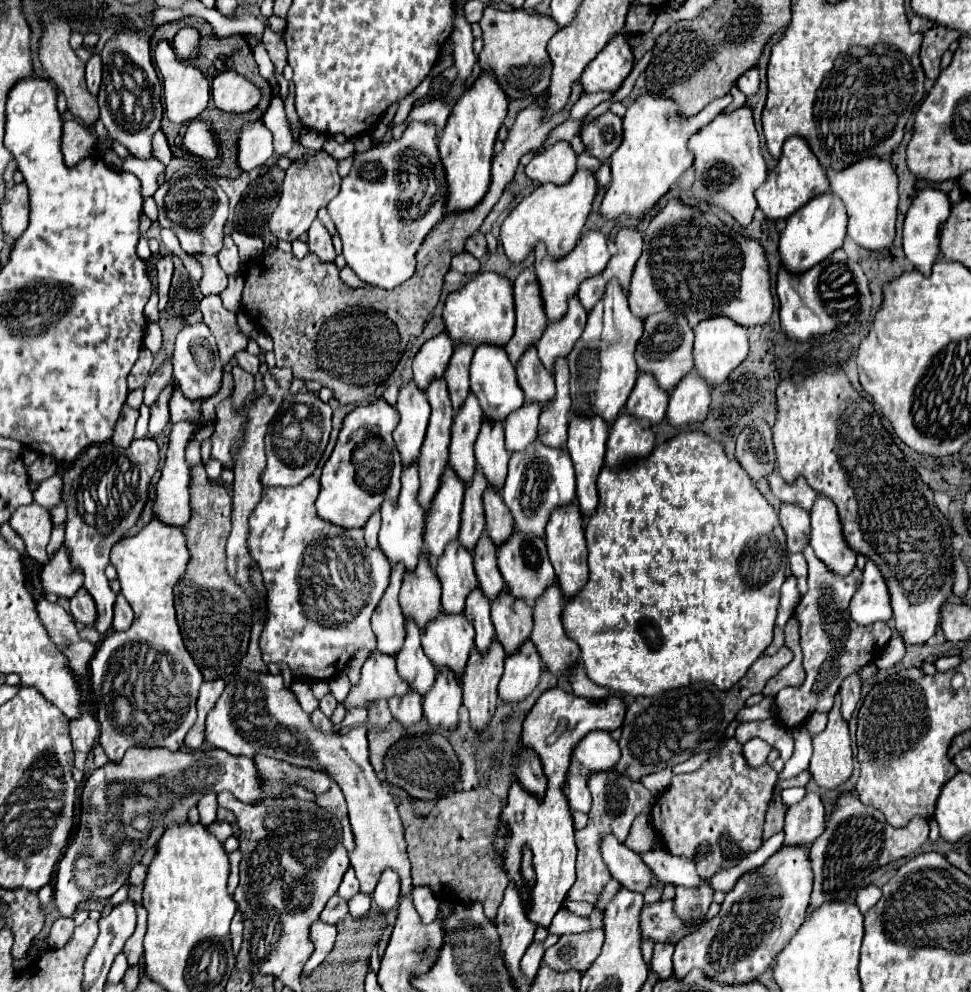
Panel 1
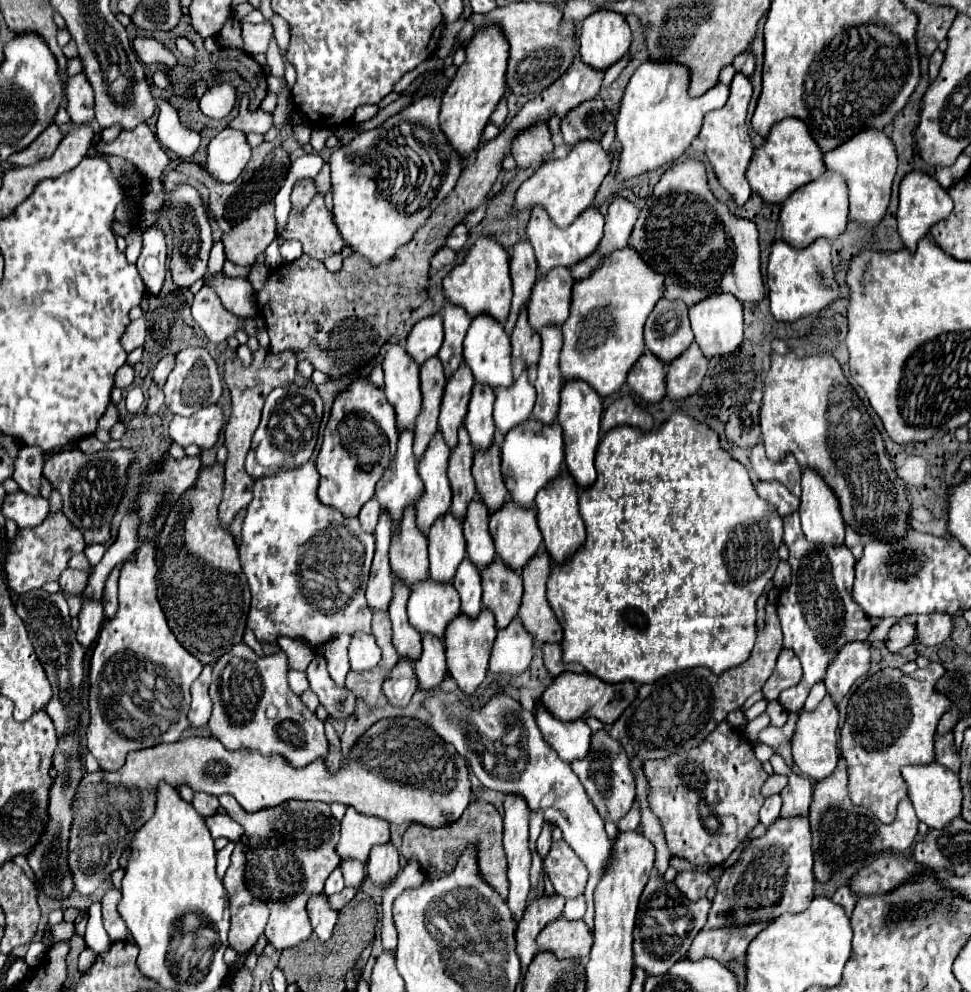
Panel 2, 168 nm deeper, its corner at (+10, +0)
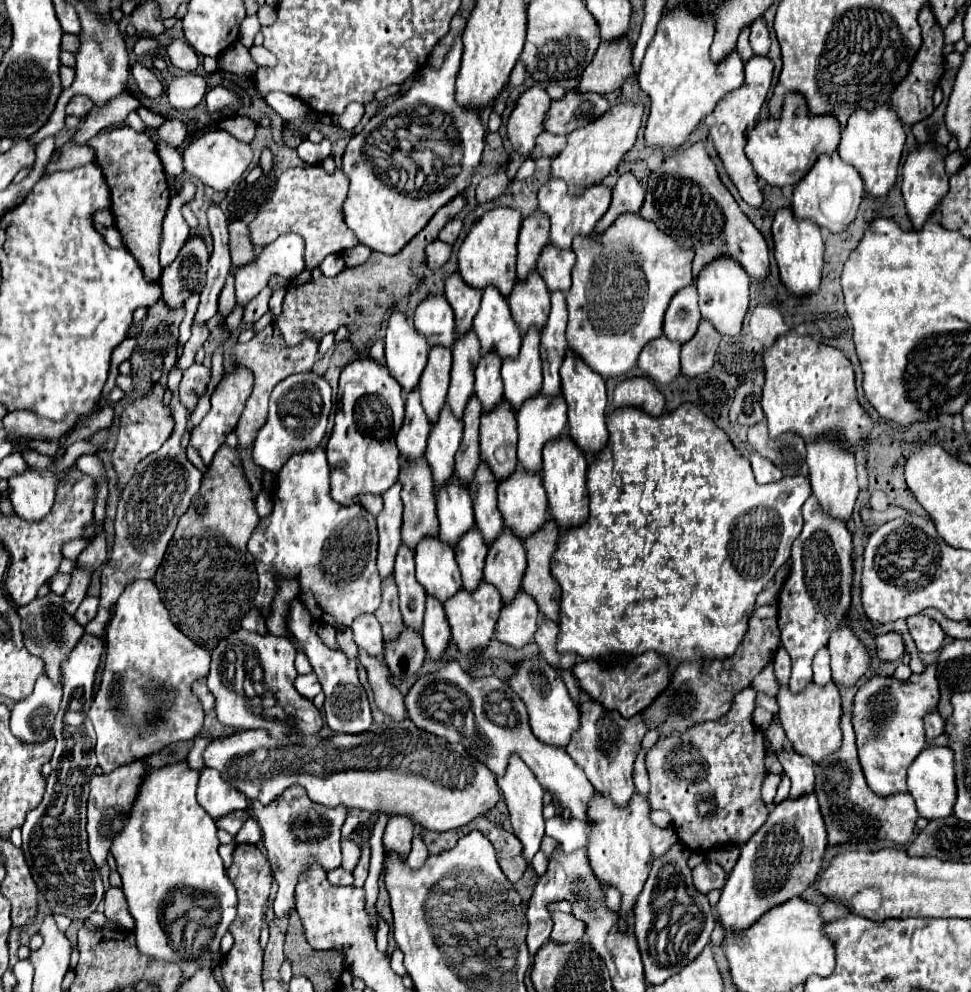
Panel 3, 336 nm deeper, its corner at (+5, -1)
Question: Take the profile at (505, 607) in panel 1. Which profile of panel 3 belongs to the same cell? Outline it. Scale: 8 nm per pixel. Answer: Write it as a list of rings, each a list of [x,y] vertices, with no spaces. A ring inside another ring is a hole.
[[[503,529],[499,541],[489,547],[485,559],[485,581],[499,591],[503,603],[511,603],[521,591],[525,569],[527,557],[523,543]]]

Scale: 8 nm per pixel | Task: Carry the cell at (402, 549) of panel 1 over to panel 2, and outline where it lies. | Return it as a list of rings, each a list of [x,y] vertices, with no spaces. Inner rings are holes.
[[[400,432],[398,450],[392,456],[390,470],[384,472],[382,480],[376,486],[376,500],[380,502],[380,508],[390,514],[394,524],[400,522],[406,506],[416,504],[422,494],[422,480],[416,470],[418,462],[414,460],[412,444],[414,432]]]

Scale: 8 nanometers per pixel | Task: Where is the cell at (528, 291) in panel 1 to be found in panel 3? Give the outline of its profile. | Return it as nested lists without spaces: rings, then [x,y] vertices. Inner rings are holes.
[[[539,209],[531,217],[523,219],[521,231],[519,231],[519,245],[517,245],[517,253],[519,253],[517,255],[517,281],[519,283],[523,283],[527,275],[535,271],[537,259],[543,247],[547,245],[547,237],[549,237],[547,217],[543,217]]]

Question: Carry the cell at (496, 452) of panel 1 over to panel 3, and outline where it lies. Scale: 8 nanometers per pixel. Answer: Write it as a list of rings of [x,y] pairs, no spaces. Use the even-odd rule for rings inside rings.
[[[495,357],[479,359],[475,369],[475,395],[481,401],[483,413],[493,411],[503,401],[503,379],[501,379],[501,363]]]

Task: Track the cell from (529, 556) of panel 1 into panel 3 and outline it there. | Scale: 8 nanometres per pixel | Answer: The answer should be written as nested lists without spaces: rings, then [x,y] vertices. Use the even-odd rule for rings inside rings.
[[[517,469],[509,479],[499,485],[499,511],[505,521],[505,529],[513,531],[521,541],[537,533],[547,517],[547,495],[541,477],[531,477]]]

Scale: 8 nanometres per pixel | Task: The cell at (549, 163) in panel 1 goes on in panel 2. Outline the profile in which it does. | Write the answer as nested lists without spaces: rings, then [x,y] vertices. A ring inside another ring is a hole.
[[[534,124],[534,128],[526,128],[526,132],[520,132],[514,144],[510,144],[510,150],[520,168],[528,168],[536,162],[542,162],[544,156],[554,150],[548,126]]]

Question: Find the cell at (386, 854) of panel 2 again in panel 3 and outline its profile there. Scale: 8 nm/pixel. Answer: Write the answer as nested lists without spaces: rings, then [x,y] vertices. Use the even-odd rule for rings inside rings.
[[[393,817],[387,821],[383,845],[385,853],[399,853],[399,857],[407,857],[411,851],[411,839],[413,839],[415,823],[407,817]]]

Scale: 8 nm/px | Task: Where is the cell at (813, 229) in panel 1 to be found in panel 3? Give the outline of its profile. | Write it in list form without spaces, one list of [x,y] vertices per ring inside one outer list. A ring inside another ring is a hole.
[[[833,153],[819,157],[815,169],[811,169],[811,173],[807,173],[799,187],[795,187],[791,209],[797,221],[815,221],[819,227],[831,233],[841,233],[855,219],[863,195],[863,179],[859,179],[859,173],[851,165],[841,161],[837,153]]]

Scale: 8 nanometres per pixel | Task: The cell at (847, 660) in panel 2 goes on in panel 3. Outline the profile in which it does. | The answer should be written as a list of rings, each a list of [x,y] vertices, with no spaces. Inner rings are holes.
[[[841,629],[829,641],[833,681],[843,687],[853,687],[871,667],[871,653],[859,637],[849,629]]]

